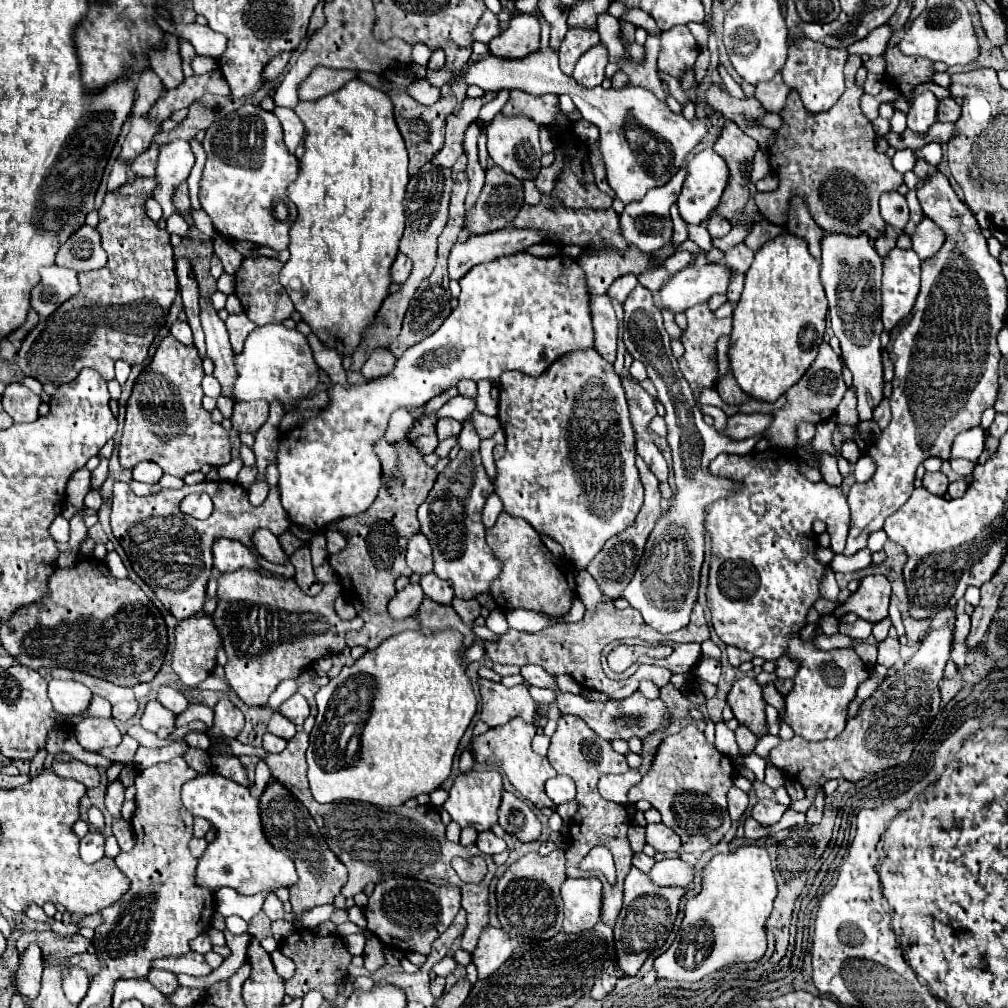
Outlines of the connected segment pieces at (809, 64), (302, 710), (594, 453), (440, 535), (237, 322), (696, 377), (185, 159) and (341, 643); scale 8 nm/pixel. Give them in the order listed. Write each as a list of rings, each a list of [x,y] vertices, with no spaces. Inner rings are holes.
[[[797,40],[789,48],[789,58],[783,66],[783,80],[789,86],[789,90],[795,90],[801,100],[805,102],[805,108],[809,112],[821,112],[833,106],[839,96],[845,90],[845,78],[843,78],[843,66],[847,60],[847,48],[829,48],[825,44],[817,44],[813,40]],[[839,78],[843,80],[843,88],[839,88]]]
[[[293,694],[289,700],[285,700],[279,708],[277,708],[285,718],[289,718],[295,726],[303,726],[305,718],[309,716],[309,704],[301,694]]]
[[[589,348],[585,352],[573,352],[567,354],[563,358],[559,358],[555,364],[551,364],[541,376],[531,378],[531,376],[523,376],[521,372],[503,372],[501,376],[501,396],[499,396],[499,422],[505,430],[507,436],[507,444],[505,444],[505,456],[501,460],[497,460],[497,480],[495,480],[495,492],[503,502],[503,510],[511,516],[519,516],[523,520],[527,520],[539,534],[547,534],[549,538],[553,538],[555,542],[559,542],[565,550],[565,558],[571,560],[579,570],[587,568],[587,564],[599,554],[599,550],[603,548],[603,544],[619,534],[621,530],[629,528],[643,504],[643,486],[639,480],[639,472],[635,466],[635,438],[633,438],[633,428],[629,422],[629,410],[627,410],[627,402],[625,402],[625,394],[623,394],[623,386],[619,376],[613,370],[613,364],[603,360],[595,348]]]
[[[465,422],[459,438],[459,454],[439,474],[437,484],[431,488],[427,500],[419,506],[421,532],[429,538],[435,558],[435,574],[451,580],[457,598],[475,598],[489,592],[491,580],[499,576],[501,562],[493,558],[491,548],[485,542],[485,528],[481,524],[481,510],[487,496],[493,492],[485,468],[479,456],[479,436],[471,422]]]
[[[239,312],[239,316],[229,316],[227,318],[227,330],[229,330],[229,336],[231,336],[233,352],[239,354],[241,348],[243,348],[245,338],[249,336],[249,332],[255,330],[255,324],[245,316],[245,312]]]
[[[697,304],[697,306],[689,308],[685,314],[687,314],[687,330],[681,336],[685,354],[679,358],[679,366],[681,366],[685,380],[689,382],[691,390],[693,390],[693,396],[699,398],[701,388],[711,388],[717,382],[717,364],[715,364],[717,340],[732,331],[732,317],[715,318],[713,312],[707,308],[707,304]]]
[[[175,140],[167,146],[159,148],[159,158],[157,158],[157,188],[153,192],[153,198],[161,204],[163,208],[163,218],[169,218],[175,212],[173,206],[173,194],[181,182],[187,180],[191,168],[193,168],[195,156],[191,152],[189,142],[185,140]]]
[[[239,568],[237,572],[219,574],[217,578],[217,610],[215,610],[215,624],[223,638],[223,648],[227,654],[225,664],[225,676],[229,680],[231,690],[251,706],[267,704],[271,692],[289,678],[297,678],[303,668],[309,668],[317,658],[339,654],[345,648],[345,634],[349,630],[359,630],[363,626],[361,618],[353,620],[341,620],[333,608],[335,598],[339,596],[339,584],[329,582],[323,586],[323,590],[317,596],[307,596],[295,580],[277,578],[271,574],[259,574],[249,568]]]

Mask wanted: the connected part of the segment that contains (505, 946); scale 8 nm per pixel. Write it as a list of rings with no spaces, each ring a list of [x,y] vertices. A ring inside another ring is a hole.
[[[487,926],[479,936],[479,944],[473,952],[473,964],[477,966],[479,980],[485,980],[493,972],[497,972],[497,968],[501,968],[501,964],[511,956],[511,952],[513,946],[509,934],[499,928]]]

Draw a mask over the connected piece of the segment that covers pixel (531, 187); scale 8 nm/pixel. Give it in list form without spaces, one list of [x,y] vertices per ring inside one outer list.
[[[525,180],[523,184],[525,184],[525,204],[527,206],[537,206],[539,200],[541,200],[541,194],[535,188],[535,182],[533,180]]]

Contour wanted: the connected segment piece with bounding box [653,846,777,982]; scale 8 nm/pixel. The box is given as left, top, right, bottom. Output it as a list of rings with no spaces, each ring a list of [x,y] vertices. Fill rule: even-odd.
[[[743,846],[737,852],[717,856],[711,860],[715,864],[709,862],[703,872],[701,894],[687,900],[677,940],[653,962],[659,980],[697,982],[723,966],[761,960],[767,950],[765,920],[773,910],[777,894],[769,854],[763,848]]]

